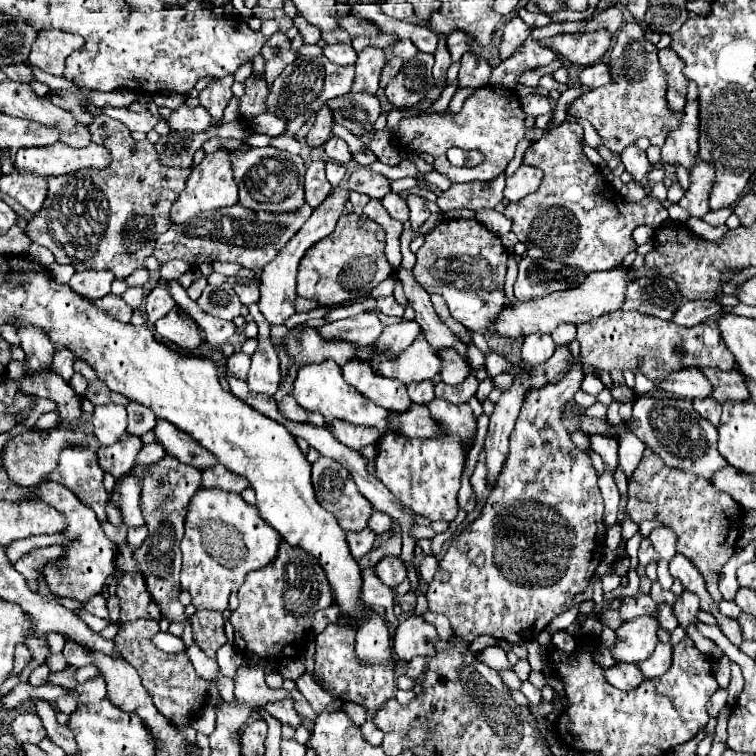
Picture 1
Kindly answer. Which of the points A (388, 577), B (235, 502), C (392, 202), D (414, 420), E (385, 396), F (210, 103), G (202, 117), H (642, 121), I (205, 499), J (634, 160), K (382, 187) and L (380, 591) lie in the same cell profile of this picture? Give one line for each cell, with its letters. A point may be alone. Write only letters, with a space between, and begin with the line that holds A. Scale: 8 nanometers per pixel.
A
B I
C
D
E
F
G
H
J
K
L

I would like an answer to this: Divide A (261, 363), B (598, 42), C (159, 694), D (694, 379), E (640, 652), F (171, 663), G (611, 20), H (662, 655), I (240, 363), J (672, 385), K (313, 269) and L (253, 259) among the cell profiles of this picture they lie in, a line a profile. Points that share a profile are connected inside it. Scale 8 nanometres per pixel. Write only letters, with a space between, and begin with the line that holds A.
A
B
C F
D J
E
G
H
I
K
L

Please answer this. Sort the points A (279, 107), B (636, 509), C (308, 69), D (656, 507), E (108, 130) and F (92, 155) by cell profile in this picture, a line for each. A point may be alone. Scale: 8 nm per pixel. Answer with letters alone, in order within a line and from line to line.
A C
B D
E
F

